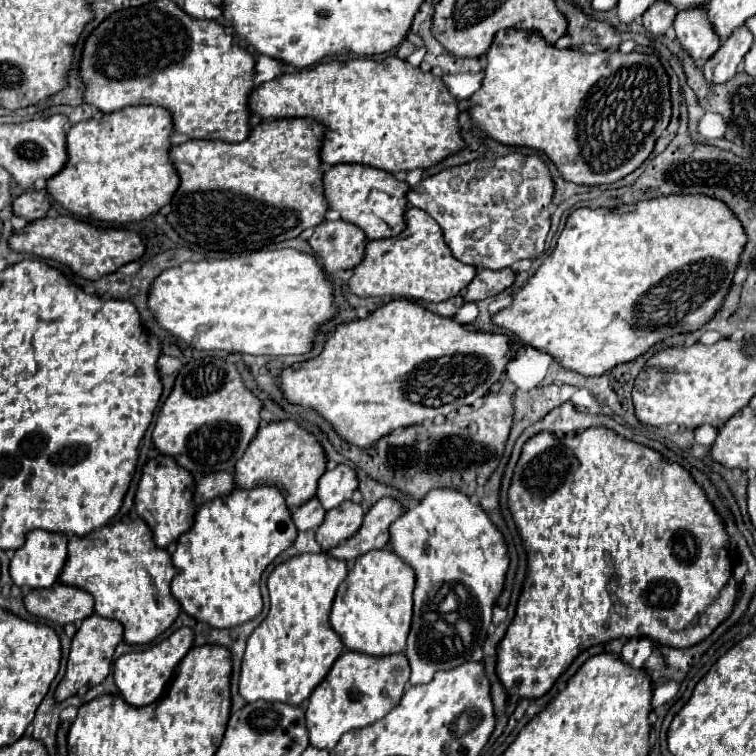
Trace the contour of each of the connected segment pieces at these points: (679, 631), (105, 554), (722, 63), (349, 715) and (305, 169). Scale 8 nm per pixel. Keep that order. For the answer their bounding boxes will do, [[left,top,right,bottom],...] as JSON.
[[497,426,741,698],[59,518,181,644],[703,26,753,84],[307,650,409,750],[167,118,329,254]]

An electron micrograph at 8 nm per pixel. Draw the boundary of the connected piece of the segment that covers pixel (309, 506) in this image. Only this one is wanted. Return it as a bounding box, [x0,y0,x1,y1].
[293,498,327,530]

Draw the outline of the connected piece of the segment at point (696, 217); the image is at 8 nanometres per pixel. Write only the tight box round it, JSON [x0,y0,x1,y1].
[493,194,745,376]

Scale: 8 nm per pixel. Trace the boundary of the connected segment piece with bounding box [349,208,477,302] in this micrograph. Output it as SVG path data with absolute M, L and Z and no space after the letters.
M409 208L405 220L407 228L399 236L367 244L365 260L349 280L351 292L357 296L401 296L409 300L443 302L465 290L477 272L473 266L453 258L439 224L419 208Z

